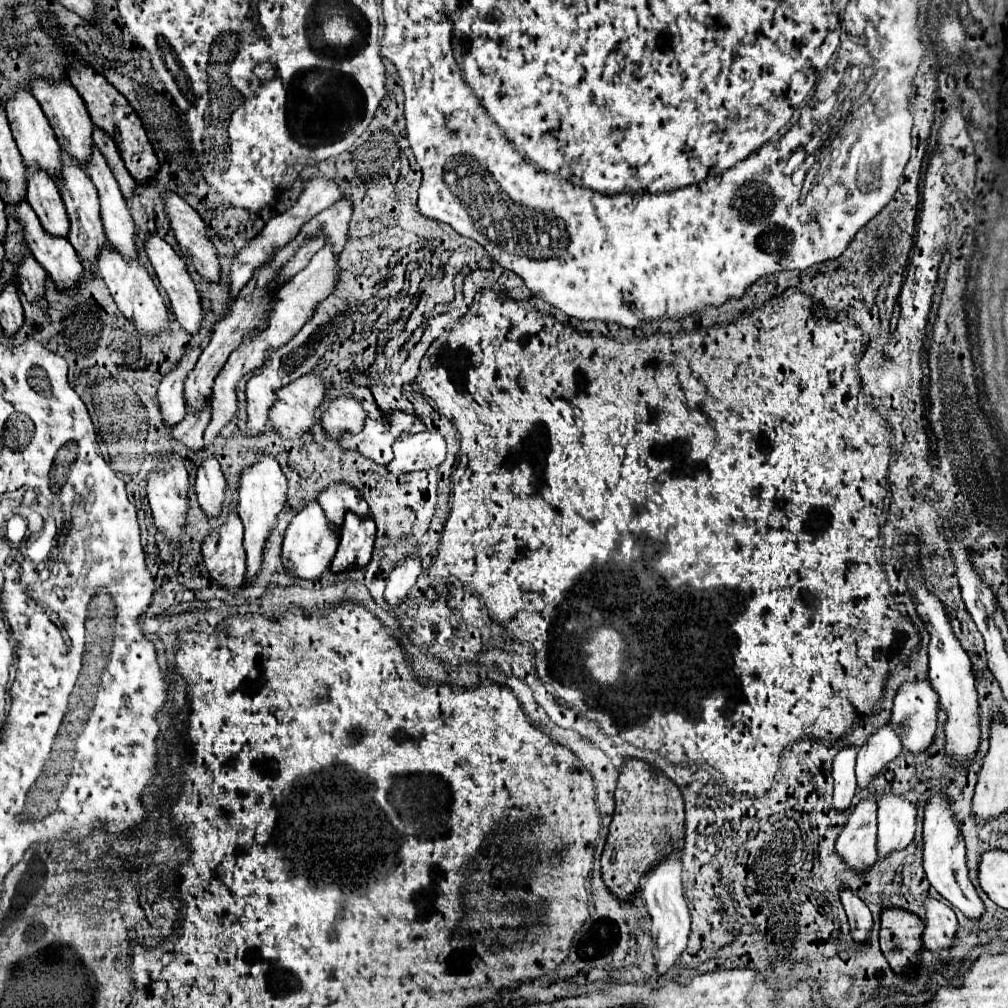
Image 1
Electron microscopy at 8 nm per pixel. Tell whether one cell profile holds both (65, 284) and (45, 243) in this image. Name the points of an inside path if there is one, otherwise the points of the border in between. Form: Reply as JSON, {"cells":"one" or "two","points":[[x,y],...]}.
{"cells":"one","points":[[65,253]]}

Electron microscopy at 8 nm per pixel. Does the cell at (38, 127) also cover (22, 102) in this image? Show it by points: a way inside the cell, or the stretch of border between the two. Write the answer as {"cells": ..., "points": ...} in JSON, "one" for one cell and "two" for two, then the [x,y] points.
{"cells":"one","points":[[38,126]]}

